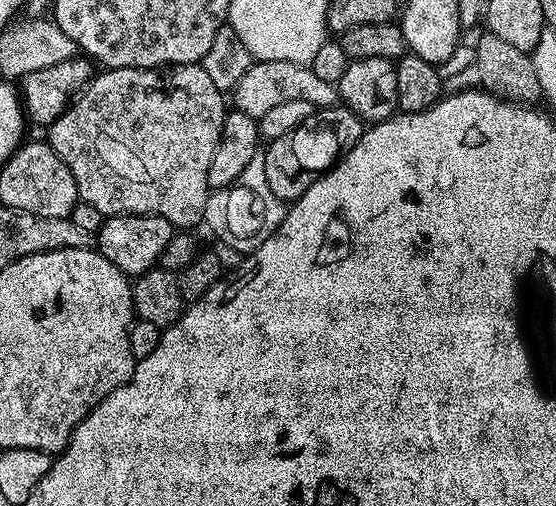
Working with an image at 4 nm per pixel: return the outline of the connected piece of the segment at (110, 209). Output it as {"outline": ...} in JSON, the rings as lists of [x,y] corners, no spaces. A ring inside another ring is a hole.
{"outline":[[[199,63],[174,65],[168,71],[105,69],[98,72],[70,101],[69,108],[48,126],[47,144],[67,163],[71,175],[75,175],[78,198],[95,207],[95,211],[105,217],[153,213],[189,231],[194,228],[192,225],[200,226],[205,216],[205,204],[211,192],[207,170],[211,168],[211,155],[215,155],[226,112],[226,94],[211,83]]]}

